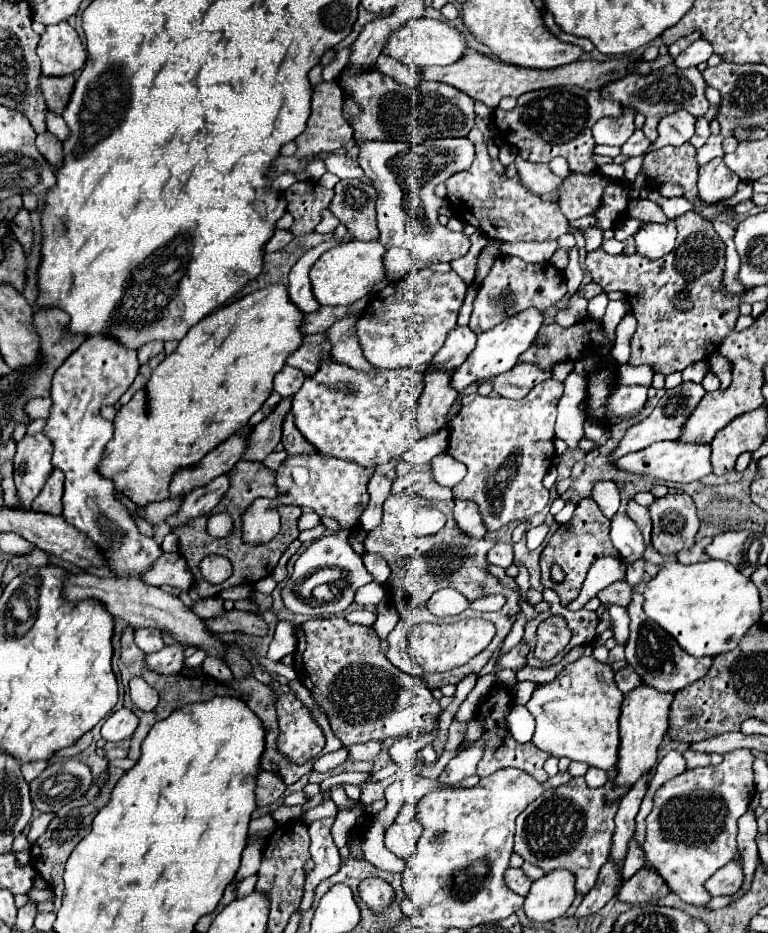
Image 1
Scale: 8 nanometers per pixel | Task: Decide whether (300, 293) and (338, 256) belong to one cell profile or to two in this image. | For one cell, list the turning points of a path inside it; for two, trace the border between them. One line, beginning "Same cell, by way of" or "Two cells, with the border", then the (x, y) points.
Two cells, with the border (320, 305), (317, 299), (315, 299), (313, 286), (311, 285), (311, 267), (329, 249), (343, 243), (351, 243), (354, 240)

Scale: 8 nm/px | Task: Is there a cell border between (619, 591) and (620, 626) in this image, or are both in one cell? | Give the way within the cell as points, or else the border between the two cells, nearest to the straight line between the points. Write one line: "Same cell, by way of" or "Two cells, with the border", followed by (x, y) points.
Two cells, with the border (607, 606), (608, 604), (617, 604), (618, 606), (623, 606), (627, 608)

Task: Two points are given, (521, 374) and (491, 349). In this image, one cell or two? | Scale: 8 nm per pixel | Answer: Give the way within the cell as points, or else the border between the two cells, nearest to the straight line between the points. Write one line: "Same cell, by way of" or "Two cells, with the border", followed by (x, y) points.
Two cells, with the border (476, 383), (478, 380), (505, 373), (505, 371), (509, 371), (509, 369), (518, 364)

